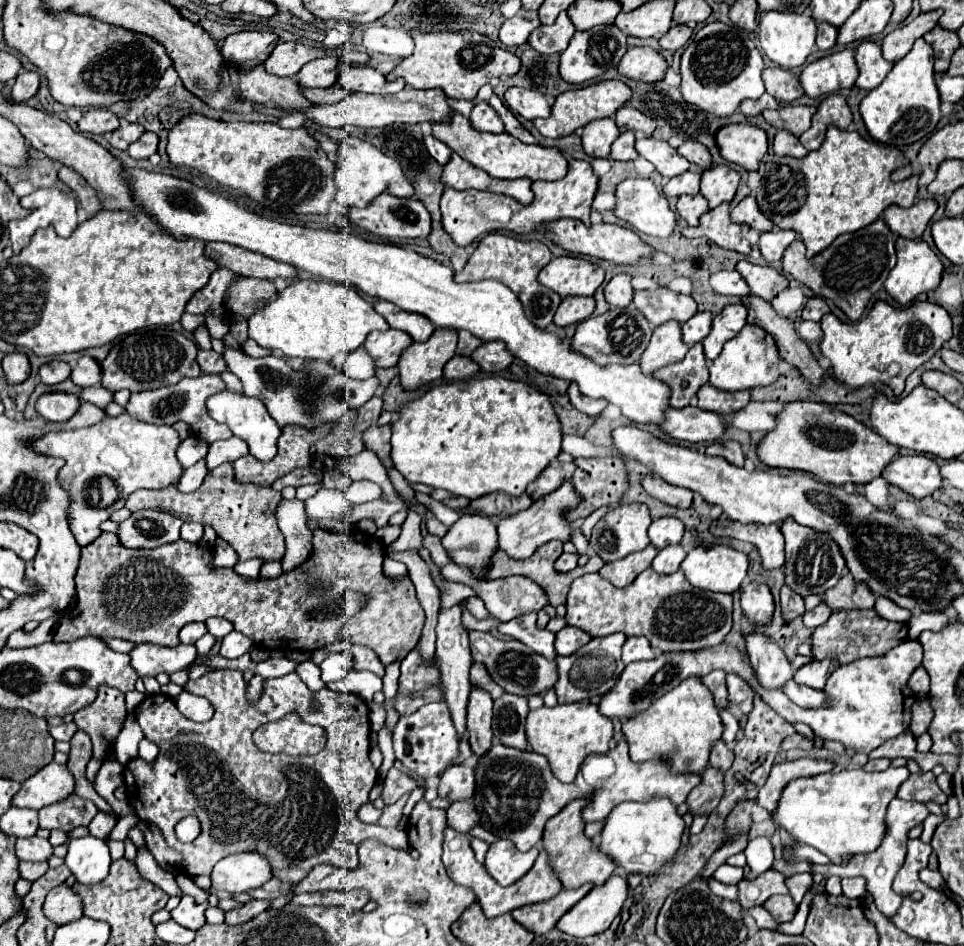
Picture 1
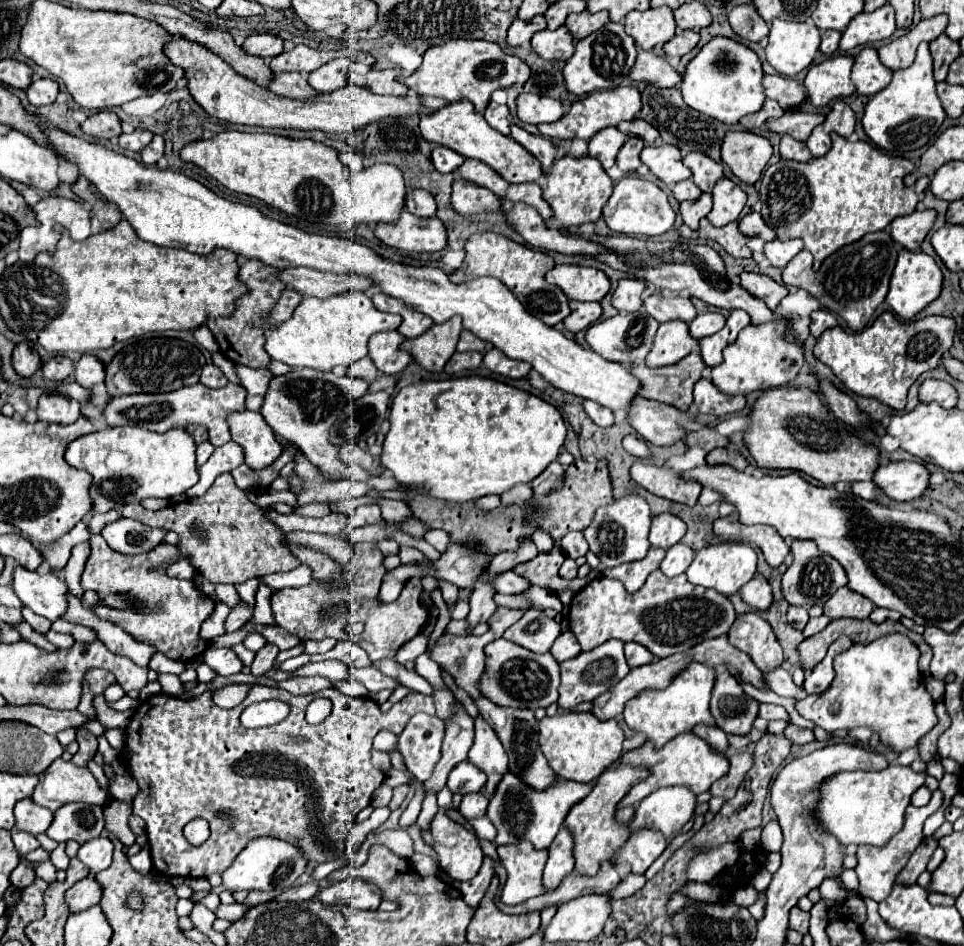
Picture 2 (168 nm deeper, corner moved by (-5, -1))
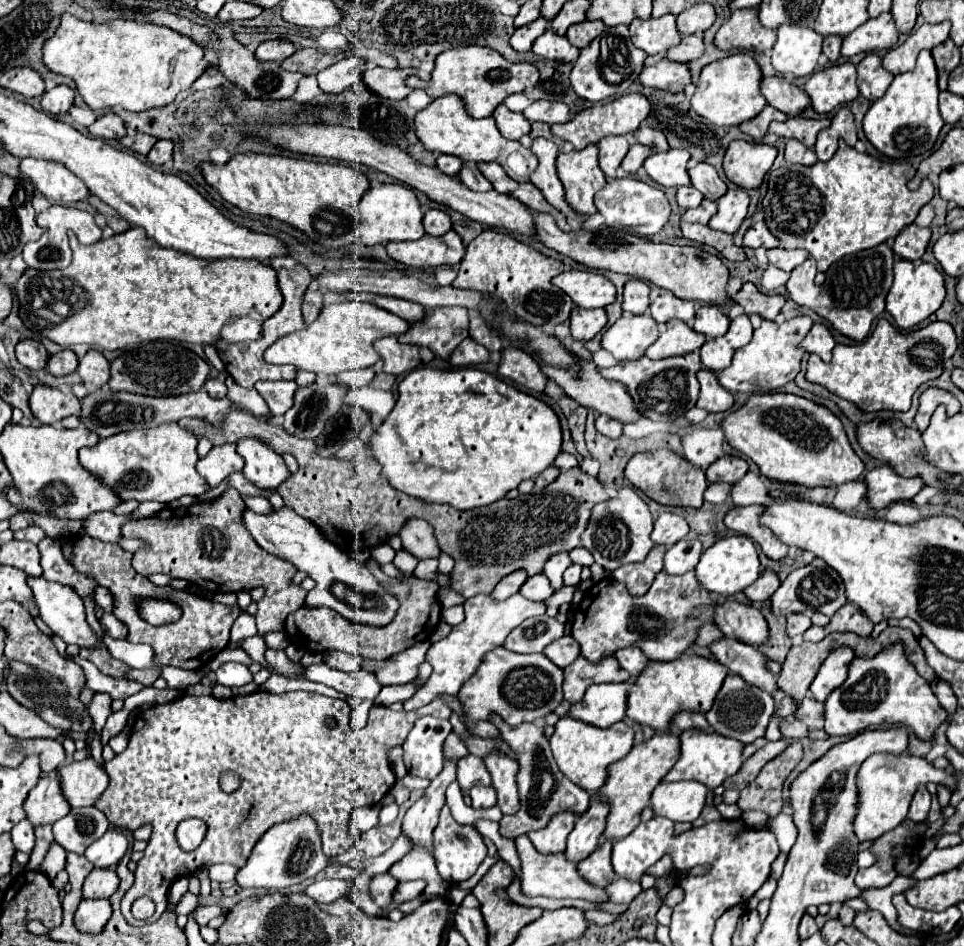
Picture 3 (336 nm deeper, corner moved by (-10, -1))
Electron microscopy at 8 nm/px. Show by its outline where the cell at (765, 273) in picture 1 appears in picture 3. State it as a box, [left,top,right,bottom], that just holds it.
[732,283,786,321]

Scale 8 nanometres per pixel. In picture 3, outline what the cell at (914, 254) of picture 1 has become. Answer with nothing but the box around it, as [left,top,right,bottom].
[886,259,946,331]

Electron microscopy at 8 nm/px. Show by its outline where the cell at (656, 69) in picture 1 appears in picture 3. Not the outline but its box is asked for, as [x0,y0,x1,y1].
[640,59,690,93]

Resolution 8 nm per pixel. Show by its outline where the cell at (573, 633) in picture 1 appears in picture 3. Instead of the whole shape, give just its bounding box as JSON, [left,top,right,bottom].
[546,635,580,667]

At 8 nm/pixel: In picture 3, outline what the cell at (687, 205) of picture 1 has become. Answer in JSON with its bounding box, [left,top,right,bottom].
[682,199,716,225]

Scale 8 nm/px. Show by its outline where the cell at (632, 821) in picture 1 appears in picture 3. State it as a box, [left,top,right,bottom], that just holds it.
[650,781,708,821]

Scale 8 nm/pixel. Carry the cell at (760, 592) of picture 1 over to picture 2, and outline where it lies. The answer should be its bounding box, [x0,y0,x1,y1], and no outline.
[741,575,773,611]

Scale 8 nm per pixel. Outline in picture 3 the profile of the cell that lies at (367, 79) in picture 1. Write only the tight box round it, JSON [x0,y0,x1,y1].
[363,67,414,99]

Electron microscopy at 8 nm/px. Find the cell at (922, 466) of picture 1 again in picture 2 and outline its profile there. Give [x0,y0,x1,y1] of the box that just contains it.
[873,461,929,501]

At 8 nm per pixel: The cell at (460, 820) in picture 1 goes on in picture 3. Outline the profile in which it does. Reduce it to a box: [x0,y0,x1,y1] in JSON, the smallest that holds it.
[470,787,496,809]

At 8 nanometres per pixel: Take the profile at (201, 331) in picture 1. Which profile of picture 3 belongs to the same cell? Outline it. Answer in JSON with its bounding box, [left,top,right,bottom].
[224,375,268,417]

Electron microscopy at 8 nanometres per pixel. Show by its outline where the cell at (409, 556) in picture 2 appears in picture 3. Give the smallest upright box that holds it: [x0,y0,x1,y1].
[414,557,438,579]

